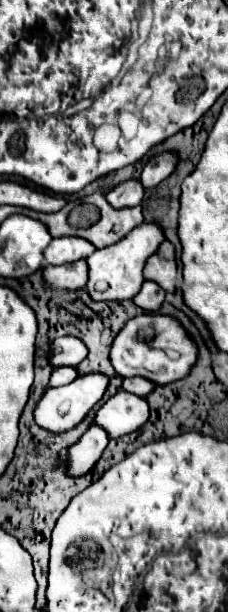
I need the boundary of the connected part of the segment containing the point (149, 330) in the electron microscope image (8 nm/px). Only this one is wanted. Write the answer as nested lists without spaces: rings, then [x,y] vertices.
[[[140,314],[120,330],[112,342],[110,364],[118,376],[142,376],[154,384],[168,384],[184,378],[196,362],[196,344],[186,336],[184,328],[170,316]]]

